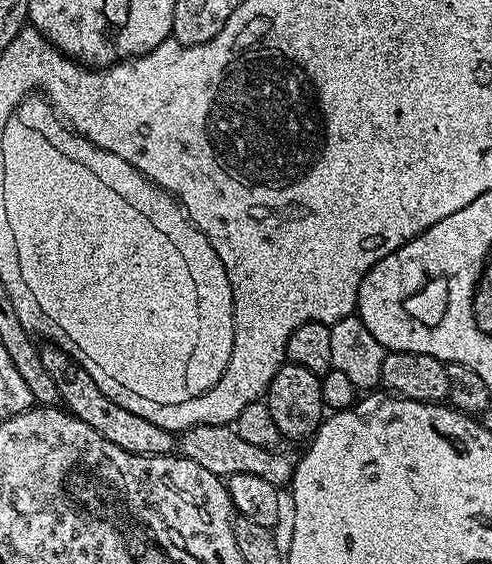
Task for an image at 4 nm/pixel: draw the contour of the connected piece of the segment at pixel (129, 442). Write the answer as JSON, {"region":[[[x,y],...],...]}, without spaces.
{"region":[[[46,343],[46,346],[44,344],[41,346],[40,356],[44,367],[48,367],[48,375],[58,392],[58,400],[66,412],[76,419],[88,423],[88,427],[92,427],[92,431],[104,435],[104,439],[108,439],[108,443],[116,443],[116,447],[120,447],[124,451],[145,457],[161,457],[175,452],[175,434],[164,431],[160,427],[156,427],[156,423],[148,423],[148,419],[140,419],[136,415],[132,415],[132,411],[112,403],[112,399],[108,399],[108,395],[104,395],[104,391],[100,391],[100,387],[96,387],[92,376],[88,375],[84,367],[64,350]]]}

